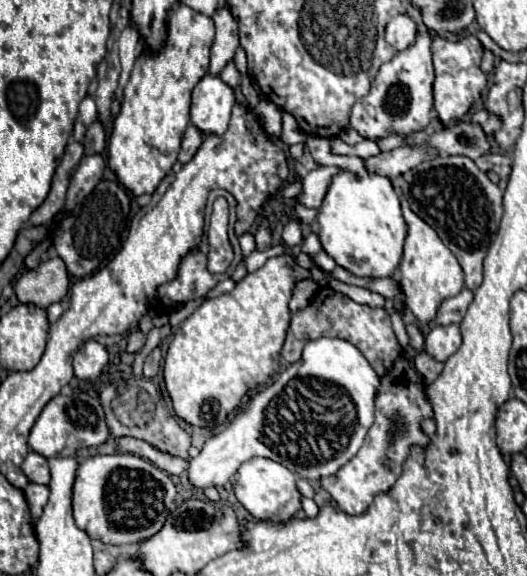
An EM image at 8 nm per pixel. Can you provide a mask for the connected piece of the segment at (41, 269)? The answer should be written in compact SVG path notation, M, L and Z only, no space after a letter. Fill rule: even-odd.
M52 258L42 262L38 268L28 270L16 282L16 298L24 304L36 304L38 308L48 308L60 302L70 288L70 278L62 258Z

